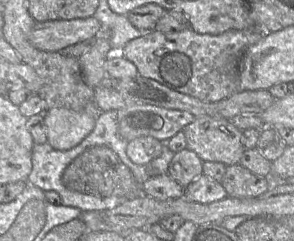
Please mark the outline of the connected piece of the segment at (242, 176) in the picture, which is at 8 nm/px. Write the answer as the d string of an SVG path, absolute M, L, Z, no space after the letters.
M229 165L220 182L229 197L254 198L270 189L268 179L252 173L240 165Z

